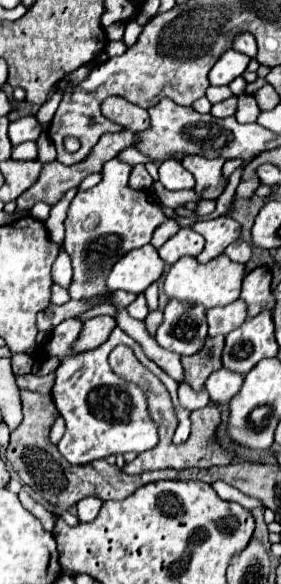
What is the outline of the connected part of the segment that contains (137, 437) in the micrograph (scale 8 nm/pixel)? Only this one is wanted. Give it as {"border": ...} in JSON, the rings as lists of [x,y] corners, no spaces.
{"border":[[[69,318],[69,320],[61,322],[53,330],[51,340],[47,340],[41,346],[41,358],[45,354],[47,356],[63,356],[63,362],[57,368],[57,380],[53,384],[53,390],[51,390],[55,406],[57,406],[59,414],[65,418],[65,422],[67,422],[67,430],[65,430],[61,442],[57,444],[57,450],[61,452],[61,456],[69,464],[87,464],[87,462],[93,462],[97,458],[107,458],[111,454],[125,454],[125,452],[139,454],[139,452],[145,452],[145,450],[151,450],[151,448],[157,446],[157,442],[159,442],[157,424],[149,416],[145,392],[137,384],[127,382],[121,376],[117,376],[111,370],[109,362],[107,362],[109,352],[117,344],[131,346],[135,356],[139,358],[139,362],[143,366],[147,366],[167,386],[167,390],[169,390],[169,394],[173,398],[177,416],[179,416],[179,426],[177,426],[177,434],[173,436],[173,442],[175,444],[185,442],[189,438],[189,434],[191,434],[191,418],[189,418],[191,412],[187,408],[183,408],[179,404],[179,400],[177,400],[179,384],[173,378],[169,378],[155,362],[151,362],[145,356],[143,348],[119,328],[115,328],[111,332],[111,336],[107,338],[107,342],[101,344],[99,348],[71,356],[69,348],[73,344],[73,340],[79,336],[79,330],[81,330],[81,322],[77,318]]]}

